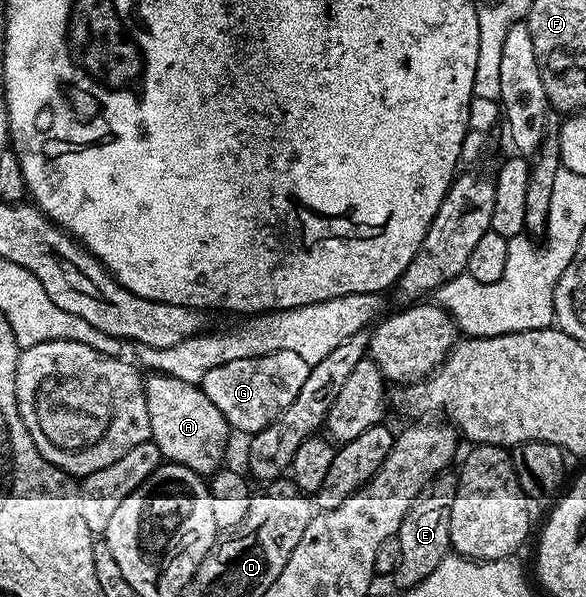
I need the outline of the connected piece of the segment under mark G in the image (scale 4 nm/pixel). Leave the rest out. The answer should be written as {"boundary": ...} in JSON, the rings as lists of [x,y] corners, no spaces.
{"boundary":[[[274,351],[254,359],[234,359],[234,363],[222,363],[222,367],[206,371],[202,388],[233,430],[241,429],[245,435],[253,435],[290,407],[306,380],[309,368],[306,359],[294,355],[294,351]]]}

